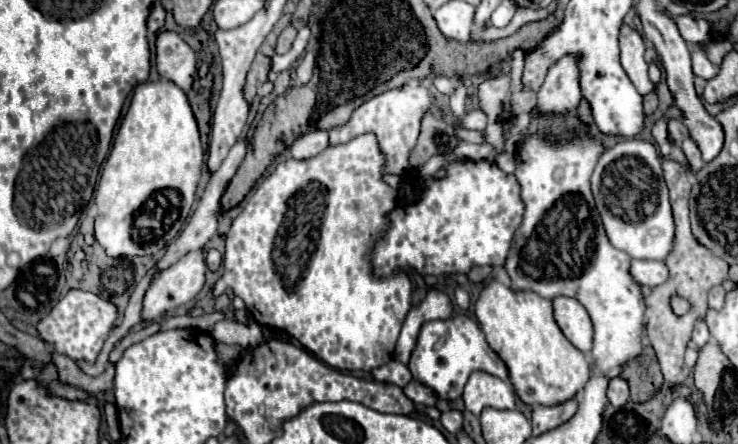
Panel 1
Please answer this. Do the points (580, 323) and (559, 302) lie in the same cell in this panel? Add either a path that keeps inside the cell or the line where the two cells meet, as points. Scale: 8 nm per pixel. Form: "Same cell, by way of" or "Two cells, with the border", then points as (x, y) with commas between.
Same cell, by way of (568, 314)

